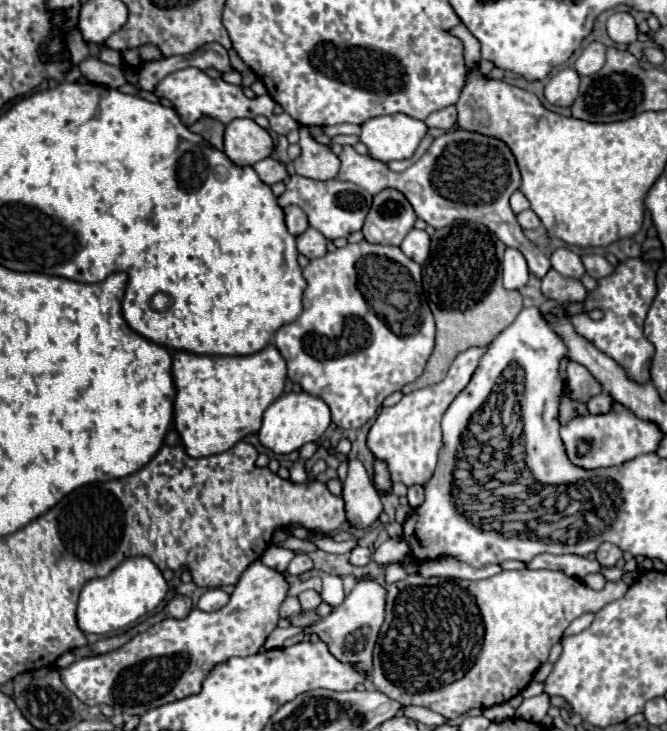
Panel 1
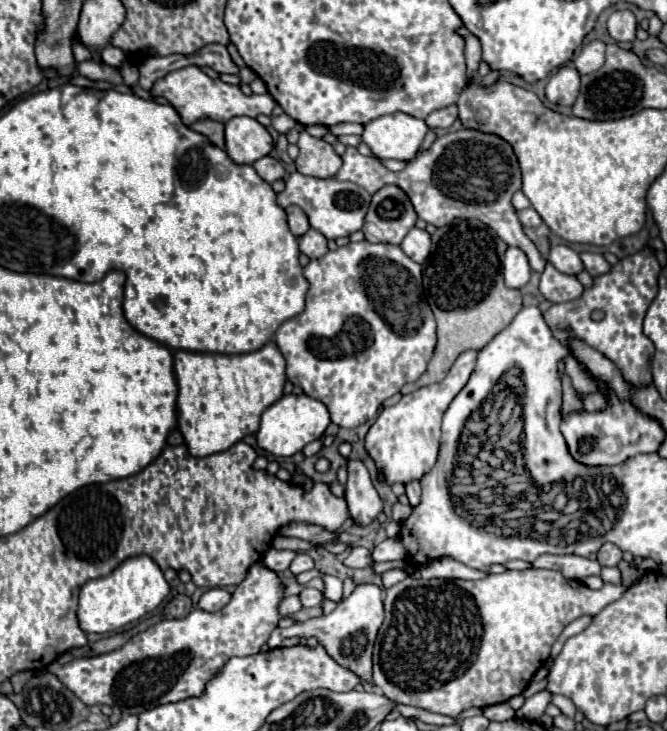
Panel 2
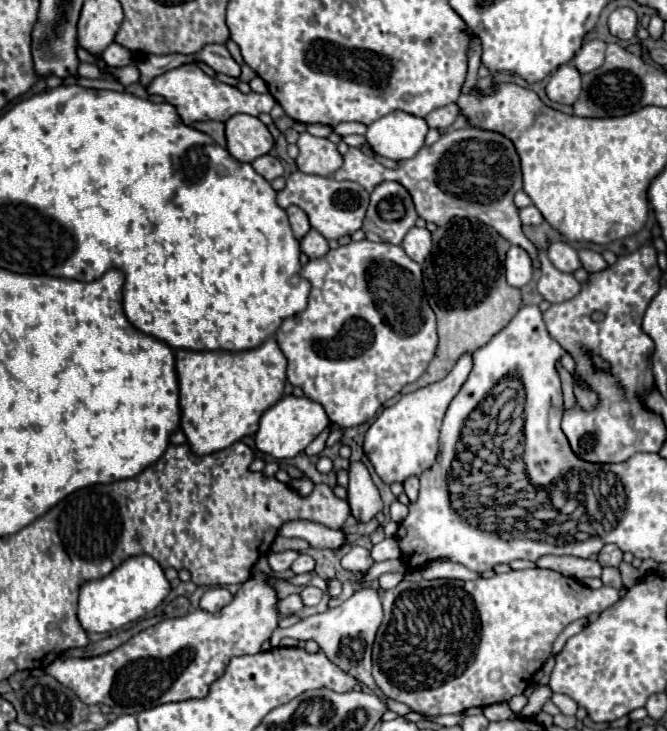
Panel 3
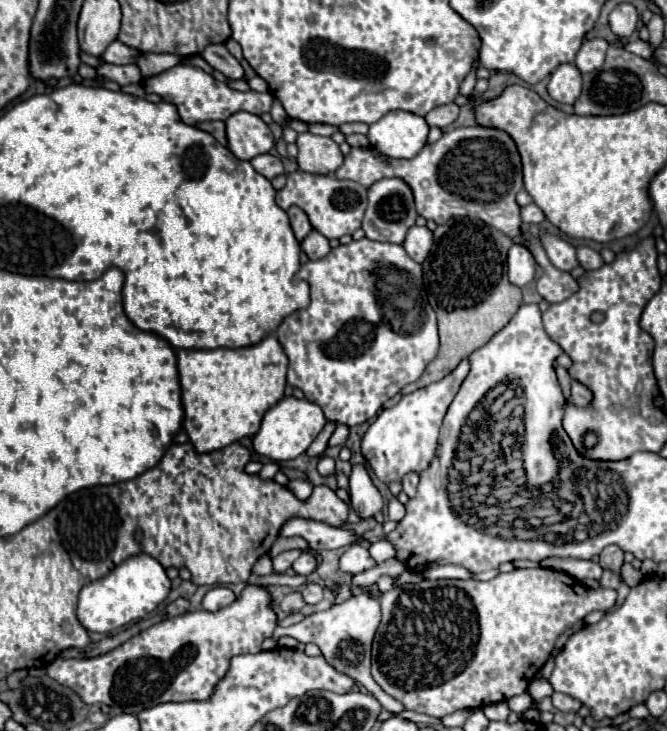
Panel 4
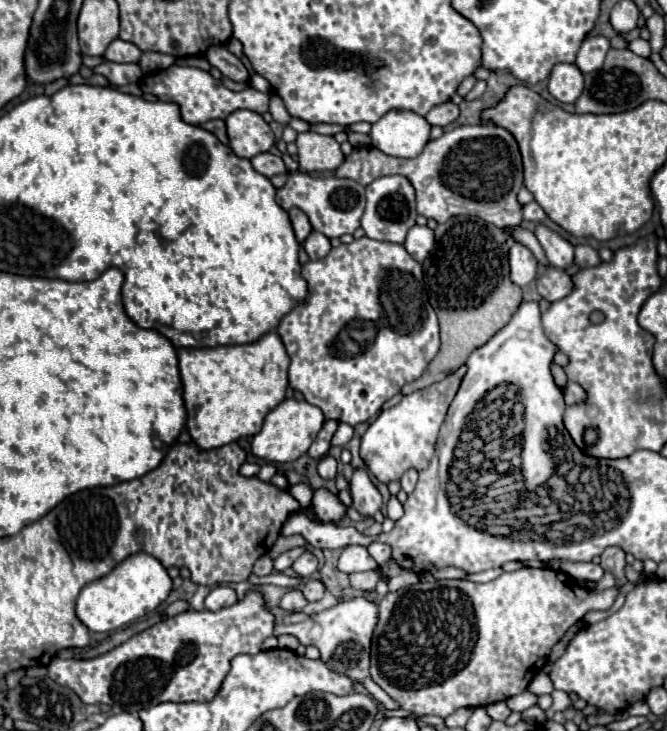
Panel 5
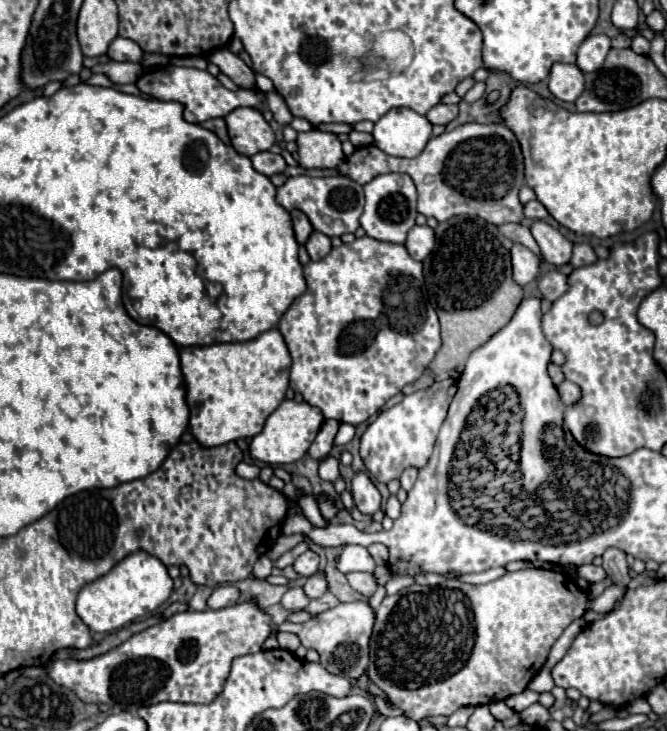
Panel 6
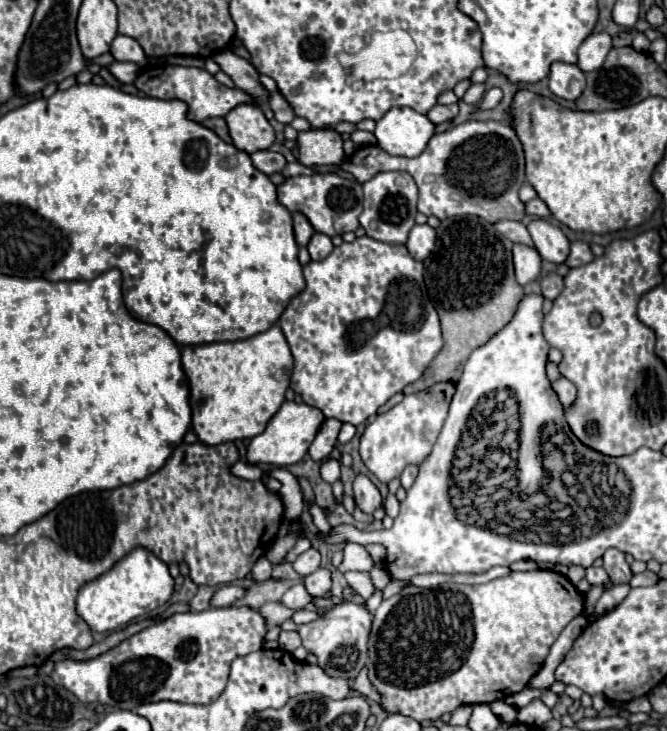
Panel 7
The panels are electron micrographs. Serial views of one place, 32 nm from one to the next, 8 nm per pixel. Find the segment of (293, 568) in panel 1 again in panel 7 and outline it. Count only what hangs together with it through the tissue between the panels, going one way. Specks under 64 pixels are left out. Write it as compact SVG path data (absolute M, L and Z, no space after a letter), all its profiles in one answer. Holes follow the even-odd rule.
M310 548L308 552L300 554L292 566L294 566L294 570L300 576L308 576L308 574L312 574L312 572L318 570L318 566L320 566L320 554L314 548Z

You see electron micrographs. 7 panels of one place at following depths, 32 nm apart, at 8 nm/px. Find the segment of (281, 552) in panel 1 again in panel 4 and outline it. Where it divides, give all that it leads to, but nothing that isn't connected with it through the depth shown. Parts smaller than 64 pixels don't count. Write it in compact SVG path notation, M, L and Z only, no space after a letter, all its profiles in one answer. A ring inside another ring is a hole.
M288 550L288 552L282 552L282 554L274 556L274 558L272 558L274 572L278 572L278 574L286 572L286 570L292 566L292 562L294 562L300 554L302 554L302 550Z

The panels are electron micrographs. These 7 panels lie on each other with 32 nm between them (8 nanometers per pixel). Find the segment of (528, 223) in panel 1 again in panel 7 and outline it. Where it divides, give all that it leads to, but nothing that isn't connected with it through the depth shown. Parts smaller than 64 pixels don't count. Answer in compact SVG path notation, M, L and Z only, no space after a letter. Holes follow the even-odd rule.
M534 198L534 200L526 202L526 214L528 216L538 216L538 218L548 218L550 216L546 204L540 198Z

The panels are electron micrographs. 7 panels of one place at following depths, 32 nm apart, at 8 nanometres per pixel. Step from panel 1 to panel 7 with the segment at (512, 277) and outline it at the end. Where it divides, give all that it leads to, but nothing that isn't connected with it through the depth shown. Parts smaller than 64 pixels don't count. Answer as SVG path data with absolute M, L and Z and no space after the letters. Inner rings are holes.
M514 244L512 256L514 256L514 274L518 284L524 286L528 282L534 282L540 276L542 258L534 248L528 248L524 244Z

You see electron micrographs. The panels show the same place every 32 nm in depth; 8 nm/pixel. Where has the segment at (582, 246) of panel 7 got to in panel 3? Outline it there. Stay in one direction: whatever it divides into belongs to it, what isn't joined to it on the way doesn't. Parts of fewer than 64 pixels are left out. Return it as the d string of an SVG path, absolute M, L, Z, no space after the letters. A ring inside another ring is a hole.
M580 250L578 256L580 256L580 262L582 262L584 270L588 270L590 274L602 272L604 268L608 268L606 260L604 260L602 254L598 254L598 252L592 252L592 250Z

